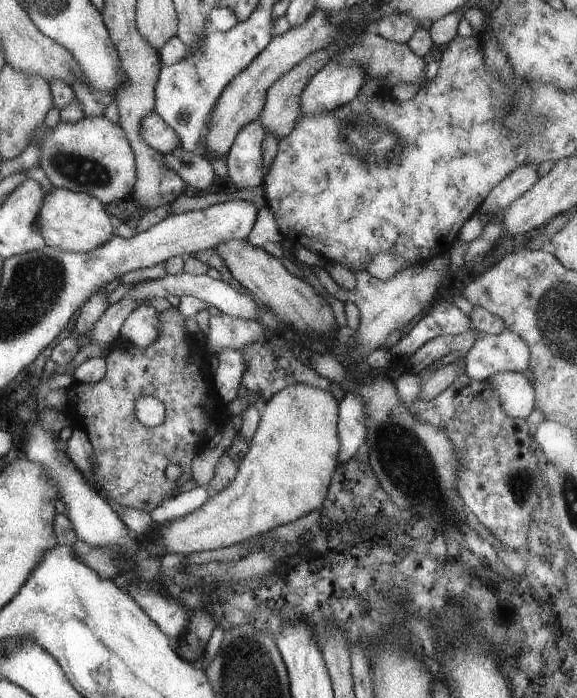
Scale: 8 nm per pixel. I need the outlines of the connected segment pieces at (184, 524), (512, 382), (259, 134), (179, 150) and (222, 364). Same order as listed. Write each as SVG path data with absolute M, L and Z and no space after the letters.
M295 384L274 393L264 407L260 408L259 425L249 442L249 451L243 456L234 480L224 490L210 497L200 508L182 518L165 522L157 534L155 543L176 555L226 548L298 520L315 509L320 510L329 484L332 483L332 474L338 467L338 403L325 390L325 384L318 388Z
M500 371L488 378L491 387L497 392L497 398L509 417L527 419L535 407L535 388L530 383L525 372Z
M258 118L245 124L236 135L232 148L225 156L228 176L240 186L263 184L262 143L265 137L265 126Z
M178 145L172 152L163 154L164 162L175 170L188 184L192 193L209 192L210 186L216 180L212 163L200 152L188 152Z
M225 348L219 350L215 357L218 367L213 372L214 391L225 406L237 395L246 365L240 349Z

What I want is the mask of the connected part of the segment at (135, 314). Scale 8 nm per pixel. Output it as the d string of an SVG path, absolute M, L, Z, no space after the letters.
M140 305L126 317L119 334L129 343L146 348L158 338L159 332L159 310L152 305Z

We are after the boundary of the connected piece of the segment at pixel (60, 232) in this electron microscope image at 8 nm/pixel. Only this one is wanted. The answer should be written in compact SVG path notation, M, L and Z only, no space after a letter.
M54 187L52 192L46 192L36 224L48 247L71 253L87 253L100 248L114 236L112 230L115 229L103 202L88 193L64 187Z

